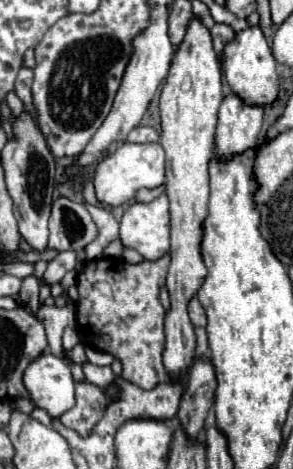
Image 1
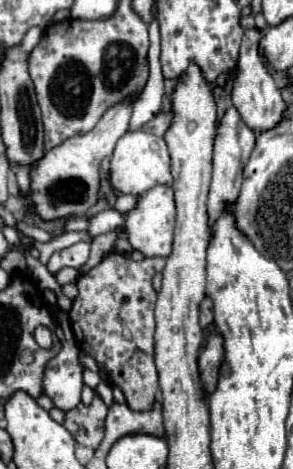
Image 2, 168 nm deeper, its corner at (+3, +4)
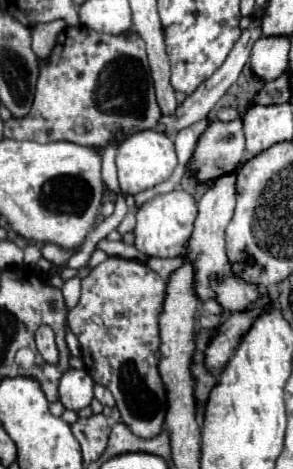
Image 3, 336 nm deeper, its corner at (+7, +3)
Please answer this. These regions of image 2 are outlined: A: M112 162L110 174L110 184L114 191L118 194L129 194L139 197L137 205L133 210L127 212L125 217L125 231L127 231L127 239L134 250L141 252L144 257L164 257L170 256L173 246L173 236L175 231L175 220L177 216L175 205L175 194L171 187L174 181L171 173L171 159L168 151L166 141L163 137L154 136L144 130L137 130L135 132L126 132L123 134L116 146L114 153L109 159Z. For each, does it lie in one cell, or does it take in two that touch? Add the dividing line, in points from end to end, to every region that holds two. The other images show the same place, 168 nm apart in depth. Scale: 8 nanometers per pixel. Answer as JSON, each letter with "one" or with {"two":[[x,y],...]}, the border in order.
{"A":{"two":[[170,185],[158,184],[145,191],[140,197]]}}

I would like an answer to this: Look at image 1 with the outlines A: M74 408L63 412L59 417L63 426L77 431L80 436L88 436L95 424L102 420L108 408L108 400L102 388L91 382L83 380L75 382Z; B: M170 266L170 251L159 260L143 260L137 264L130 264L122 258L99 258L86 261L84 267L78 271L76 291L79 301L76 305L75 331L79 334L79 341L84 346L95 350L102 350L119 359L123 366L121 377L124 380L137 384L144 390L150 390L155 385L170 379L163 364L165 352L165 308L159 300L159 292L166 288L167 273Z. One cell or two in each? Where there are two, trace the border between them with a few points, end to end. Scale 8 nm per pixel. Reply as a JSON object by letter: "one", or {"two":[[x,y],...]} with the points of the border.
{"A":"one","B":"one"}

